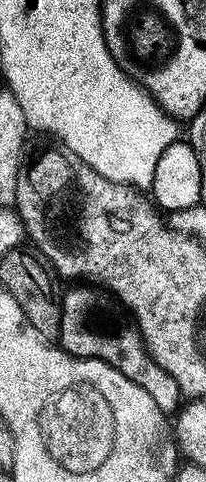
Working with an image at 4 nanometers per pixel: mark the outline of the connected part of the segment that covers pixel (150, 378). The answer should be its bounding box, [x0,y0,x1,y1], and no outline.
[57,284,184,416]

